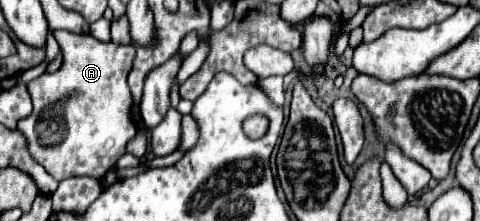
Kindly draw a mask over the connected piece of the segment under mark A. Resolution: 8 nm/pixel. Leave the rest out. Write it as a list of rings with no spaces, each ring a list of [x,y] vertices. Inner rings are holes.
[[[55,31],[55,37],[63,51],[63,65],[57,73],[45,73],[27,85],[33,99],[33,113],[19,121],[17,131],[23,133],[25,141],[29,143],[31,157],[41,163],[57,181],[81,175],[101,179],[125,153],[127,141],[137,135],[131,113],[131,91],[127,87],[127,75],[135,59],[135,47],[117,45],[113,41],[101,43],[93,35],[79,35],[71,31]]]

